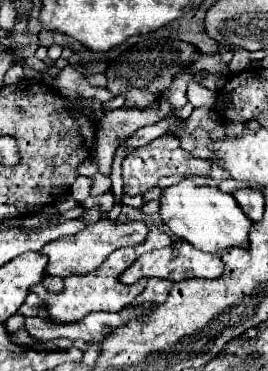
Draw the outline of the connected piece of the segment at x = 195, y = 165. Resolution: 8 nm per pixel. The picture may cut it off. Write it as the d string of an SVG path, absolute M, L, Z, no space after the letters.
M163 135L155 141L151 141L149 145L145 147L139 147L135 149L133 153L129 153L125 159L123 159L123 191L131 197L135 195L143 195L147 193L151 187L157 185L157 181L165 175L175 175L175 173L191 173L191 175L201 175L201 177L207 177L211 171L211 163L203 163L203 161L197 161L197 159L191 159L191 155L187 155L187 151L183 151L179 147L179 139L171 137L171 135Z

